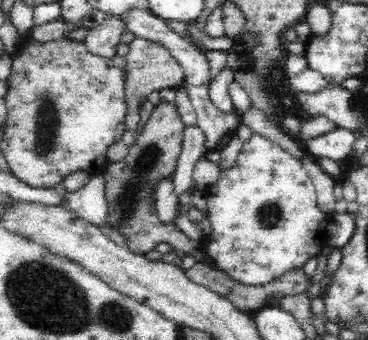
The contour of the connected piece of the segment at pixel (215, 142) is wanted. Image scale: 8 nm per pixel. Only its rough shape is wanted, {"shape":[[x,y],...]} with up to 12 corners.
{"shape":[[182,79],[204,133],[204,155],[220,139],[238,129],[239,117],[224,113],[210,100],[208,86],[192,86]]}

